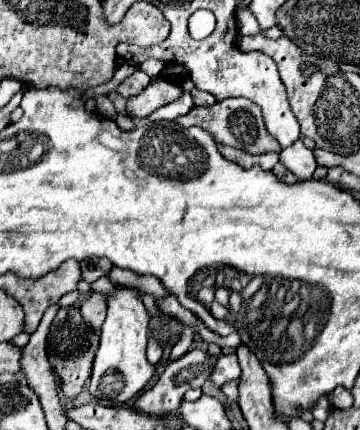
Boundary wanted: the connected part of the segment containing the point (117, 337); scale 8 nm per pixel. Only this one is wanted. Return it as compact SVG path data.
M115 287L111 295L107 295L107 317L101 327L101 341L93 363L91 385L89 391L93 397L109 397L117 403L127 403L135 395L139 395L149 379L153 377L155 367L145 359L145 347L149 337L149 313L141 301L141 291L135 287Z

